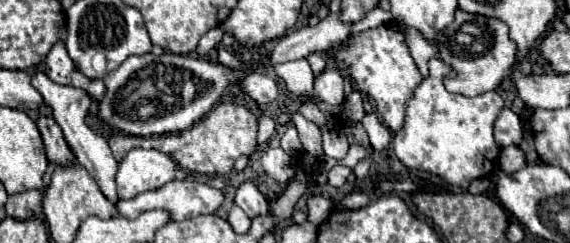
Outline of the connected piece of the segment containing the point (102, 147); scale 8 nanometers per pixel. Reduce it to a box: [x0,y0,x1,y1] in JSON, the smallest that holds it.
[33,72,117,204]

